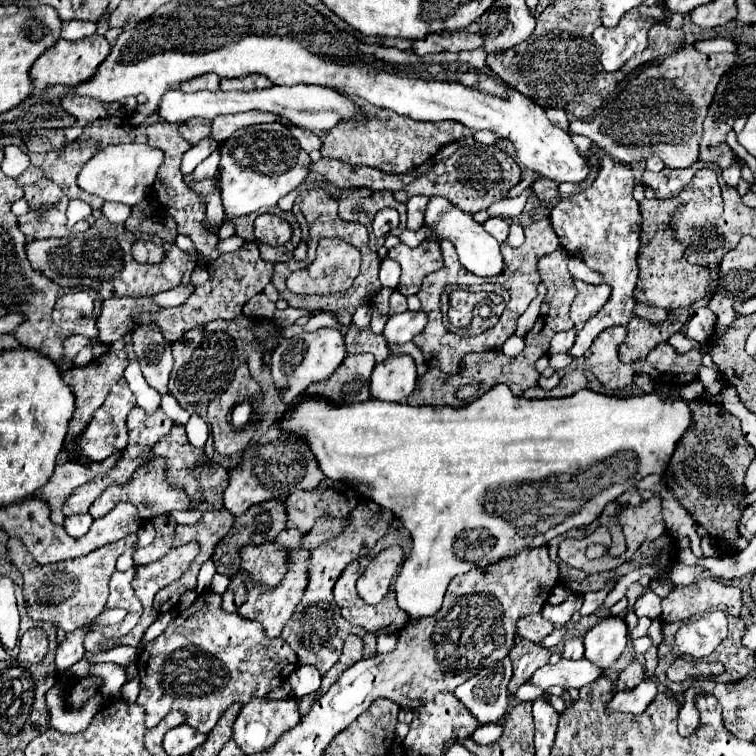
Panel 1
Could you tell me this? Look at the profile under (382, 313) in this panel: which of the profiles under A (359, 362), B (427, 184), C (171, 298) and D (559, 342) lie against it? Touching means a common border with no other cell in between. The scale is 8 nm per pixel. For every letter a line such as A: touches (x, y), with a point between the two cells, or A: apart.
A: apart
B: apart
C: apart
D: apart

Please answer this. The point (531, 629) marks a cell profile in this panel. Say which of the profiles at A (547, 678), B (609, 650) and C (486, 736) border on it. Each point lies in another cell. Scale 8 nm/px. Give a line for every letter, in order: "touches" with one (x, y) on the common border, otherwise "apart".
A: apart
B: apart
C: apart

